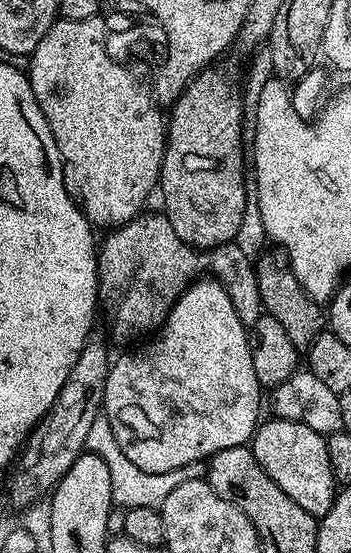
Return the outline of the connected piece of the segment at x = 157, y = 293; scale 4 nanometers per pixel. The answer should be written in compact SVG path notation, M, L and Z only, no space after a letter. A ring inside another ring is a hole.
M143 212L123 226L113 227L106 239L101 239L98 246L98 292L103 307L114 306L114 315L110 318L110 334L118 342L134 342L145 334L153 335L170 315L170 309L176 300L193 282L203 276L209 276L219 282L228 292L232 300L232 308L236 308L236 316L249 328L260 320L264 313L260 300L260 284L256 284L256 272L252 258L244 254L236 242L225 242L213 246L210 250L195 250L176 232L172 232L172 224L168 224L165 213L149 214Z

